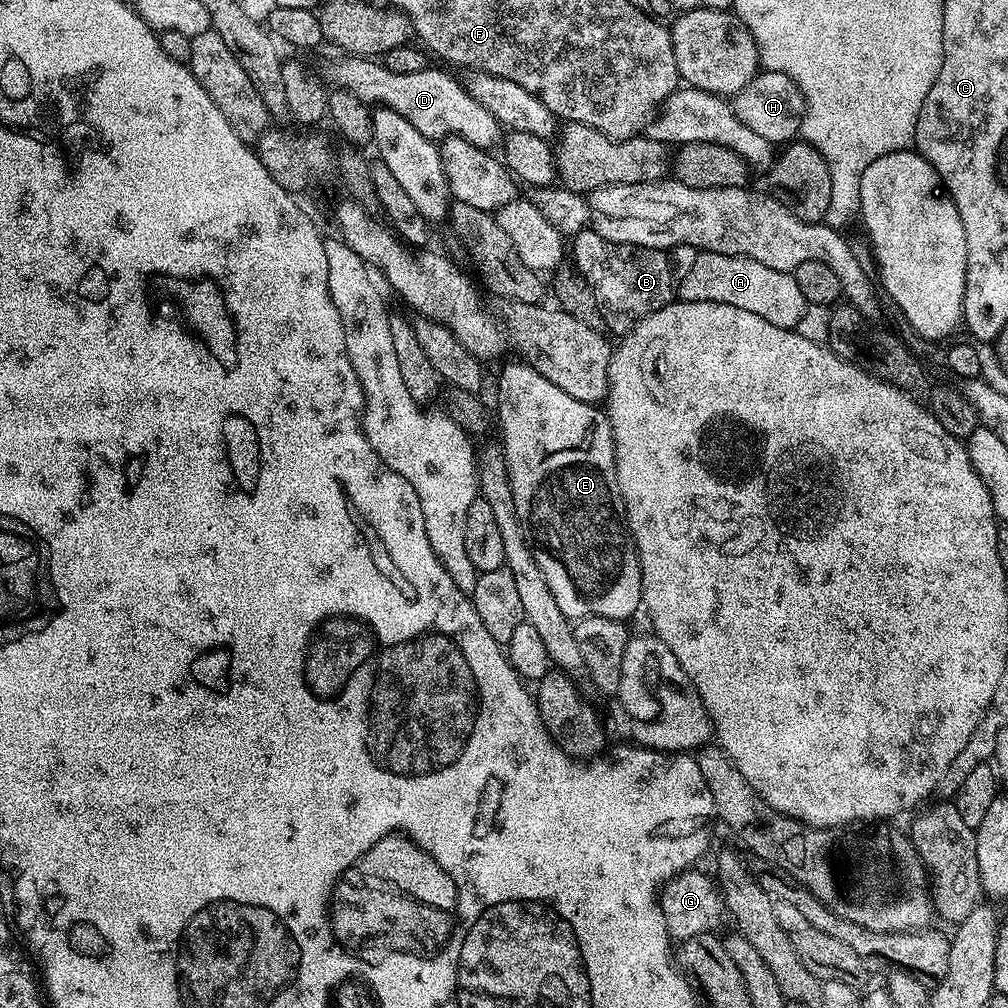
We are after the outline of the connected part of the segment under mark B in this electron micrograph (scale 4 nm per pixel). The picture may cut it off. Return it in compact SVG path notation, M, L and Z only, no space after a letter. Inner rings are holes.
M589 226L571 237L570 260L571 263L584 275L590 290L594 290L594 298L598 302L601 321L609 324L619 334L627 333L636 321L648 316L654 310L665 308L677 299L680 283L690 274L690 266L694 266L698 252L689 244L680 244L671 250L667 248L643 248L637 244L615 244L602 238L596 229Z

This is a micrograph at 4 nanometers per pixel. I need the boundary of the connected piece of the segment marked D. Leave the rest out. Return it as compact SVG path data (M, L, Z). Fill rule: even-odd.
M347 54L341 55L339 58L341 60L334 61L328 68L329 81L327 80L327 83L329 85L352 92L354 98L366 102L369 106L383 106L389 112L402 114L402 118L406 118L406 122L410 122L410 126L414 126L414 130L418 130L418 134L422 134L428 140L439 142L445 136L461 136L466 138L466 142L488 150L493 147L491 144L496 139L496 143L501 139L502 129L494 118L494 114L490 114L490 110L478 106L478 102L474 102L474 98L470 98L470 94L464 89L464 85L459 79L454 80L448 73L439 72L435 66L418 70L418 74L394 74L394 70L386 70L384 63L376 58Z

